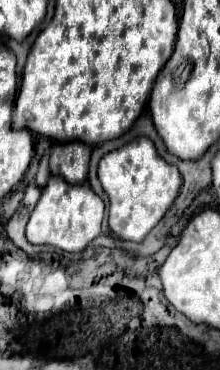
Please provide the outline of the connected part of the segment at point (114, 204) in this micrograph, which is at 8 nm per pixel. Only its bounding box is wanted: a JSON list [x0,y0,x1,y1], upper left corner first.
[99,138,181,242]

